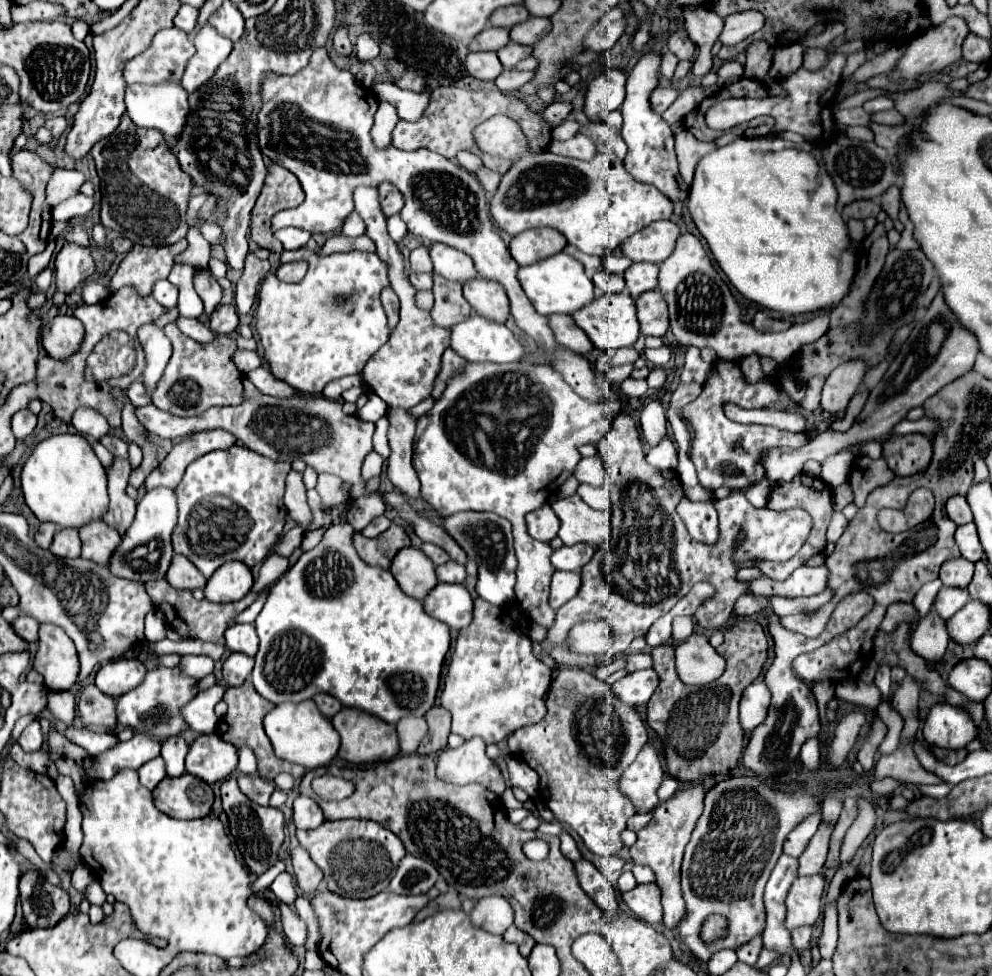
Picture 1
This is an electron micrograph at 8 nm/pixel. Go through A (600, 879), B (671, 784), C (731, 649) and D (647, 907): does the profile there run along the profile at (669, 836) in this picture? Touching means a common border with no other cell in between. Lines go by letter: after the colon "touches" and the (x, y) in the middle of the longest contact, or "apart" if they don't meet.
A: apart
B: touches (670, 796)
C: touches (693, 781)
D: touches (660, 902)

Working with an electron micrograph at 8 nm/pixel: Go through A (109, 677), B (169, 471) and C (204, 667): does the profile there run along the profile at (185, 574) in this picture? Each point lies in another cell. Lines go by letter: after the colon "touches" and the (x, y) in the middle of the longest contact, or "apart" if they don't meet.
A: apart
B: apart
C: apart

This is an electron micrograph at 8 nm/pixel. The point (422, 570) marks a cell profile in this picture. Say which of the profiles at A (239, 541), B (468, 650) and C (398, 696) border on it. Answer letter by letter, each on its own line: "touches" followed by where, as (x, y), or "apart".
A: apart
B: apart
C: touches (401, 588)

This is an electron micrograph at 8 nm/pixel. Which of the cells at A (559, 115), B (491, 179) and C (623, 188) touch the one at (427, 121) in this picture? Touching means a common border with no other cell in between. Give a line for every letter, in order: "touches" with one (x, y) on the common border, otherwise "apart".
A: touches (545, 119)
B: touches (492, 169)
C: touches (502, 157)

